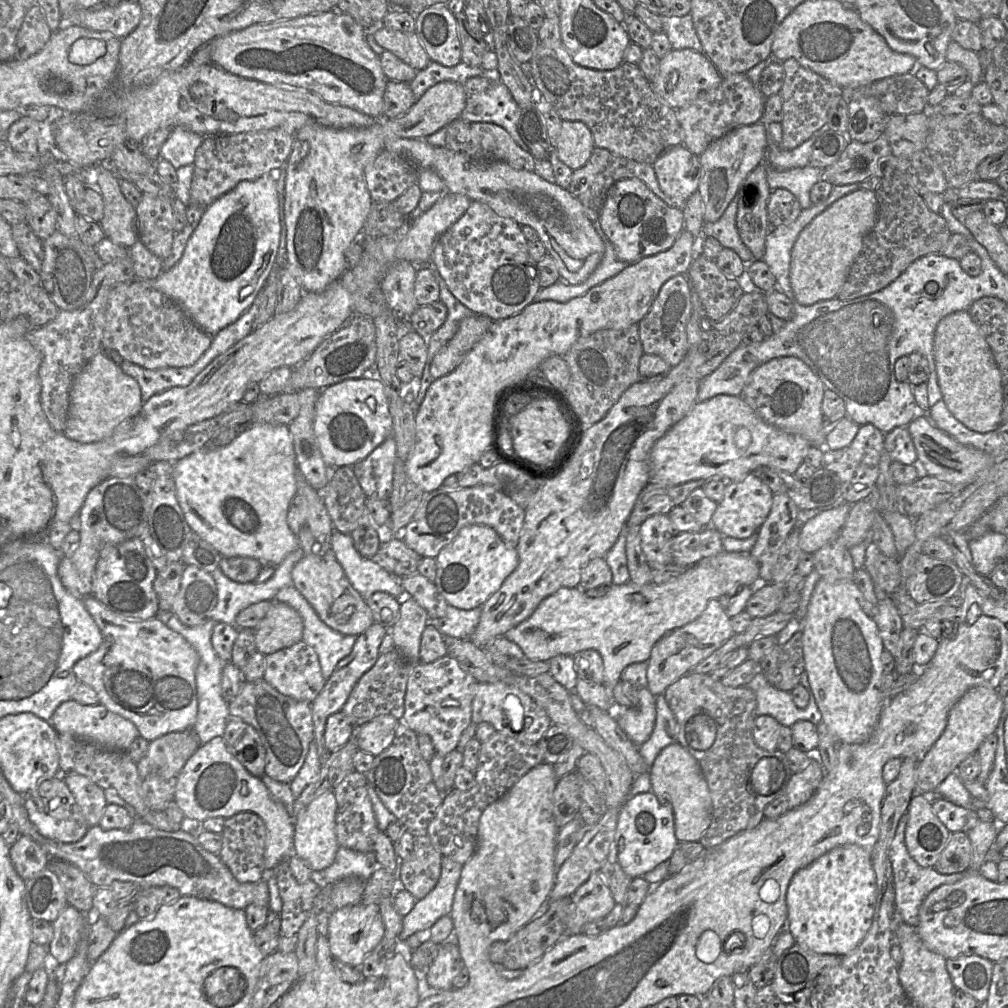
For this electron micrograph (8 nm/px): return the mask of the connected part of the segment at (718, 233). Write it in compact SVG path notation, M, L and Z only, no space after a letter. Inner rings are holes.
M737 194L729 203L722 216L713 223L704 223L701 234L704 237L714 237L723 248L733 250L744 262L748 264L753 260L750 250L742 242L736 227Z

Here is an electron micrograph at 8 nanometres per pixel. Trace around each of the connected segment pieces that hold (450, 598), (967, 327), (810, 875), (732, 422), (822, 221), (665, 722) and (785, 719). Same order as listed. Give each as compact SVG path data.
M481 524L464 526L455 538L440 550L435 560L437 571L433 582L448 604L463 610L482 607L486 600L501 587L504 580L517 568L519 563L516 545L507 543L492 527Z
M957 311L939 321L934 333L934 361L938 384L951 414L968 429L987 433L1001 425L1001 373L982 332L968 311Z
M842 845L794 874L786 894L786 928L801 946L818 954L842 957L866 936L876 901L876 874L871 853L859 845Z
M717 395L704 402L697 402L682 420L657 440L650 454L650 482L668 486L690 481L707 482L714 478L740 482L761 467L776 468L794 474L810 447L810 442L802 436L764 422L740 396Z
M860 188L836 200L801 230L789 266L790 285L798 303L808 306L837 296L862 249L864 237L875 225L876 212L875 192Z
M664 693L656 696L656 720L649 738L639 747L639 753L650 768L666 746L677 743L678 723Z
M761 671L746 686L756 695L756 716L770 715L780 725L790 728L800 720L810 721L815 726L821 724L822 715L812 691L808 705L800 709L795 705L790 692L772 686Z

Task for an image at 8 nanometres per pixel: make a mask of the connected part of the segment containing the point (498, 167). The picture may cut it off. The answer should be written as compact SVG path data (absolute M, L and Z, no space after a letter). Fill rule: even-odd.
M395 134L387 135L385 148L407 158L418 170L432 169L444 181L446 191L467 196L471 201L488 205L499 216L513 219L520 226L528 225L538 234L546 252L557 267L560 279L576 285L588 278L600 263L604 254L604 243L596 233L593 222L586 216L581 203L567 188L542 179L534 171L518 170L503 161L473 161L464 154L455 152L446 146L430 145L426 138L402 138Z

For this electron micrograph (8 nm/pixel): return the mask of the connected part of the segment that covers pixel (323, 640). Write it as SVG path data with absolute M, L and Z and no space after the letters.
M294 585L282 588L273 601L286 603L300 614L302 639L315 649L323 677L327 680L338 662L350 654L358 636L344 635L330 628Z

